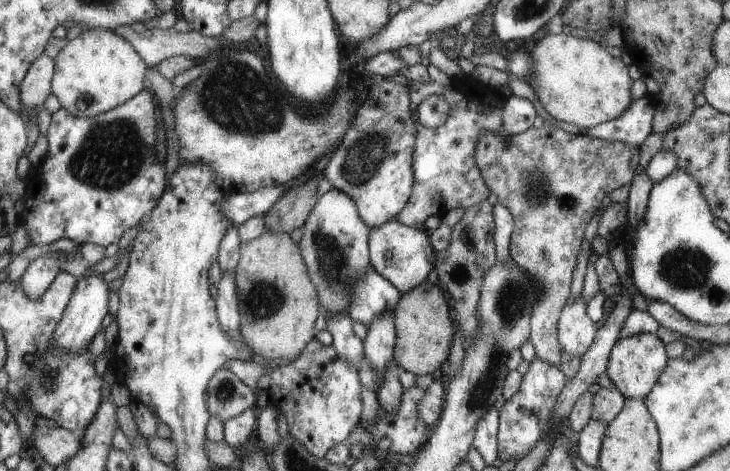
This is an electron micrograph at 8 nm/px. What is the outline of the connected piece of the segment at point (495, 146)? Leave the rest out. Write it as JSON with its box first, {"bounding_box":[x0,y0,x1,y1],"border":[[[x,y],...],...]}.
{"bounding_box":[475,122,638,367],"border":[[[543,122],[540,128],[531,126],[522,133],[507,135],[505,138],[493,131],[485,131],[476,140],[475,163],[479,167],[481,178],[484,179],[485,186],[497,196],[498,203],[510,212],[514,222],[508,245],[512,261],[526,275],[533,277],[541,289],[540,297],[533,305],[528,320],[528,340],[537,358],[553,363],[556,367],[560,366],[563,352],[557,338],[556,322],[559,320],[560,310],[569,298],[571,272],[573,266],[576,266],[575,260],[579,244],[582,243],[585,224],[597,210],[601,196],[623,184],[629,184],[634,177],[638,154],[638,148],[627,143],[591,138],[585,133],[571,134],[553,128],[547,122]]]}

